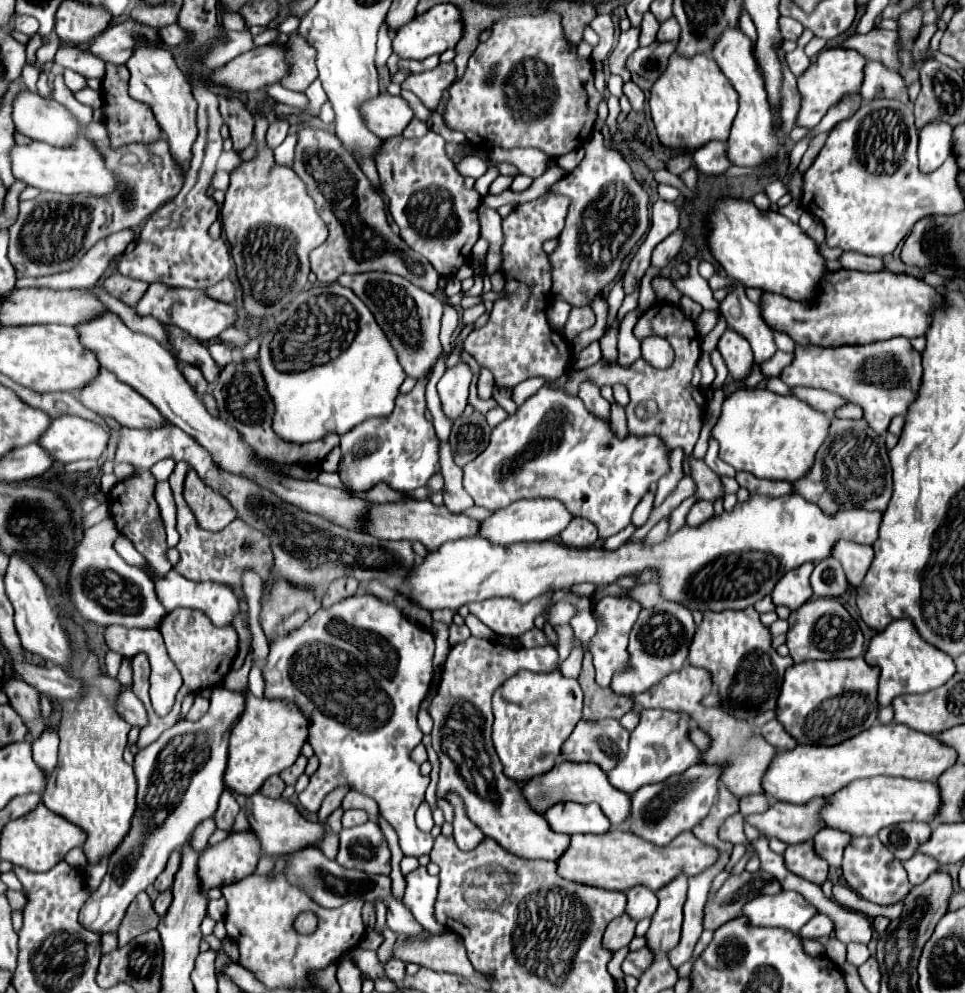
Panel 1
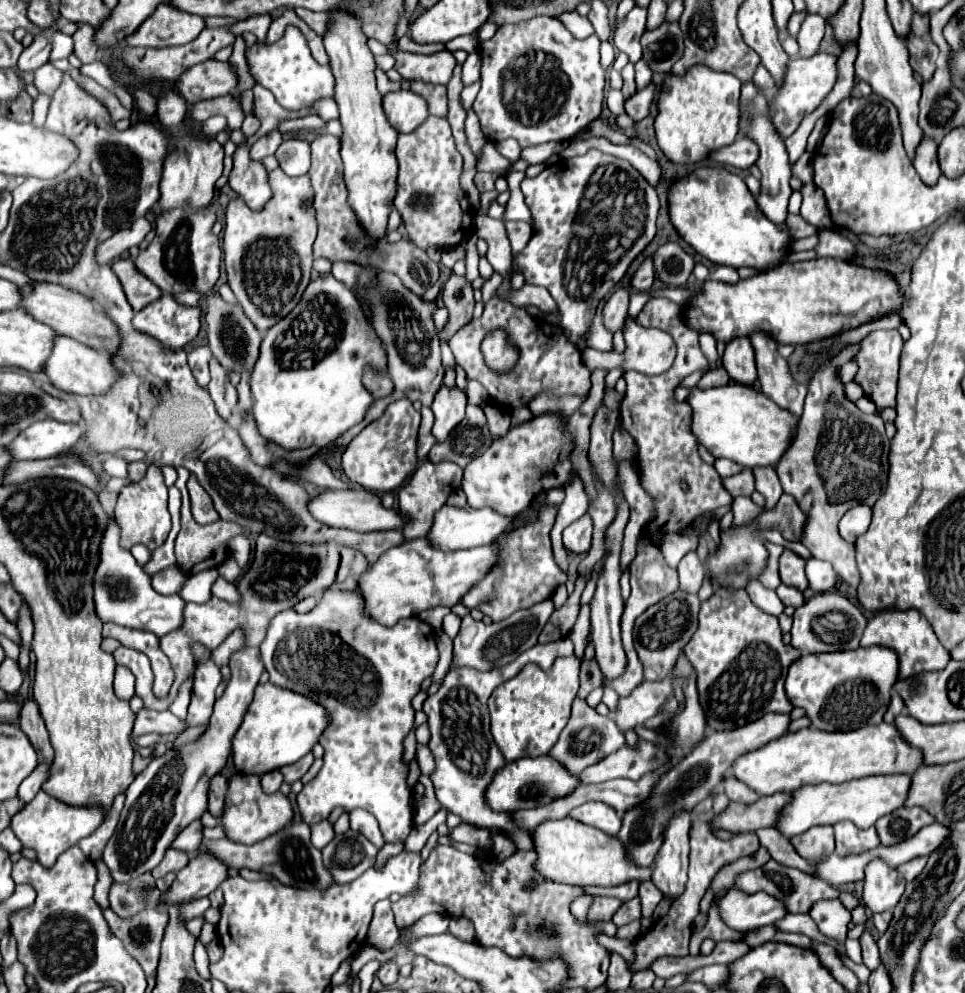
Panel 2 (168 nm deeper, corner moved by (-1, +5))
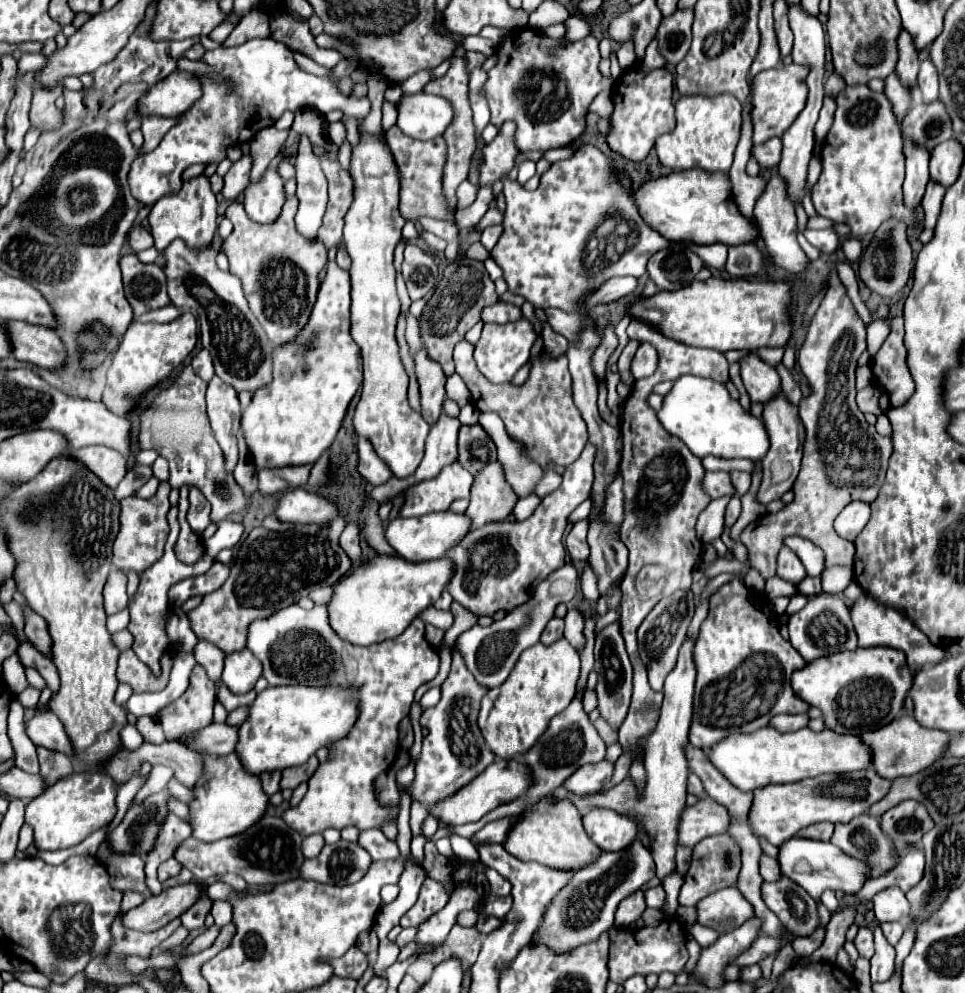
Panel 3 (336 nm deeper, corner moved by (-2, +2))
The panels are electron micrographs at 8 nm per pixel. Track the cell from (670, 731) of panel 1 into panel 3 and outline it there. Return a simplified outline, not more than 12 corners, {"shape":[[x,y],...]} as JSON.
{"shape":[[615,763],[579,767],[563,785],[577,795],[597,793]]}

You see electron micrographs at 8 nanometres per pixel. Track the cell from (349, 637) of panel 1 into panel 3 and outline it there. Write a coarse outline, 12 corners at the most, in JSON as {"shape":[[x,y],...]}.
{"shape":[[327,605],[249,627],[269,685],[367,693],[283,821],[303,837],[381,829],[375,779],[439,653],[415,619],[353,645]]}

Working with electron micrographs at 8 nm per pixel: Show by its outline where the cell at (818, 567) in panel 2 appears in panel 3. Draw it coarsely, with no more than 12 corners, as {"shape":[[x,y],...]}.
{"shape":[[807,577],[797,585],[799,593],[821,593],[821,577]]}

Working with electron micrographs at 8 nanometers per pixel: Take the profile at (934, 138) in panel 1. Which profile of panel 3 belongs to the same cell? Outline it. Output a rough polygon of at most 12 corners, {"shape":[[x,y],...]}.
{"shape":[[929,179],[923,209],[925,227],[935,227],[946,188]]}

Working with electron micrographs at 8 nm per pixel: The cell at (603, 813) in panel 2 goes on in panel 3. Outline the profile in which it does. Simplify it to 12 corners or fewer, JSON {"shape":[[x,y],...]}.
{"shape":[[603,807],[583,827],[603,851],[621,851],[637,835],[629,817]]}

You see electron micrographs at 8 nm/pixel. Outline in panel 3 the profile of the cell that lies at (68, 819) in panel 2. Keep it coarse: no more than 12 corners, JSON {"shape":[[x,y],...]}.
{"shape":[[73,773],[25,811],[37,851],[79,845],[117,813],[107,773]]}

